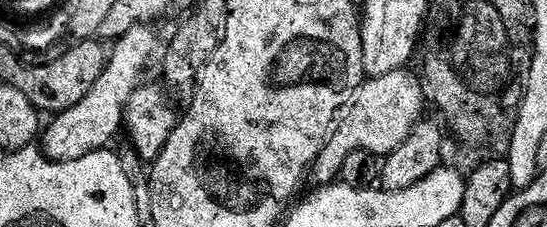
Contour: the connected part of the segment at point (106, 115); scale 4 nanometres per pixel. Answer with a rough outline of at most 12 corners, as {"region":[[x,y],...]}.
{"region":[[152,26],[112,44],[93,92],[39,143],[62,163],[104,151],[157,51]]}

